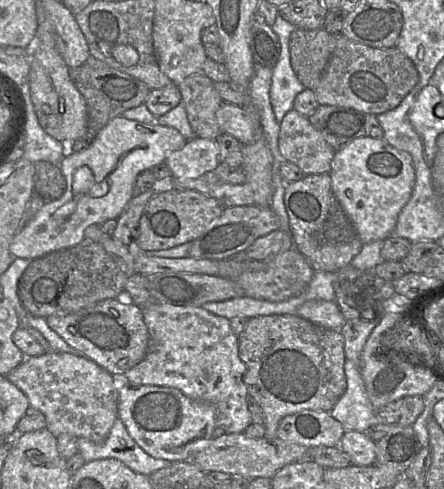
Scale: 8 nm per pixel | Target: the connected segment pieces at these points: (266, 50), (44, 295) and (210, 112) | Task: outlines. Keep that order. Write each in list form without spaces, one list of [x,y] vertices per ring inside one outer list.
[[[257,11],[250,24],[249,46],[254,64],[273,70],[278,62],[281,45],[277,34]]]
[[[84,238],[79,244],[44,254],[29,261],[18,285],[18,298],[27,313],[47,318],[59,312],[74,312],[105,299],[117,298],[124,290],[127,276],[100,243]]]
[[[203,72],[184,79],[177,88],[196,137],[216,140],[221,134],[216,113],[223,101],[214,82]]]

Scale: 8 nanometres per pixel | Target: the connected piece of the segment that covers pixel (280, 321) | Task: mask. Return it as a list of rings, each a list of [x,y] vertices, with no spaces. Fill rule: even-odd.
[[[272,314],[248,319],[238,336],[239,357],[245,364],[244,382],[248,395],[255,399],[265,414],[265,438],[275,440],[280,421],[301,410],[331,412],[345,393],[344,338],[334,331],[292,314]]]

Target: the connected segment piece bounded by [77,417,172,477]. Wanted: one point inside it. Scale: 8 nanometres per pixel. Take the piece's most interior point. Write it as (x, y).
(119, 445)

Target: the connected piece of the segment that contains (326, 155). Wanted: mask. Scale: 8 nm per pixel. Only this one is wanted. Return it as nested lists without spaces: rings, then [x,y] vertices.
[[[294,108],[284,116],[280,123],[279,151],[285,161],[298,166],[305,175],[330,174],[331,161],[336,152],[308,118]]]

